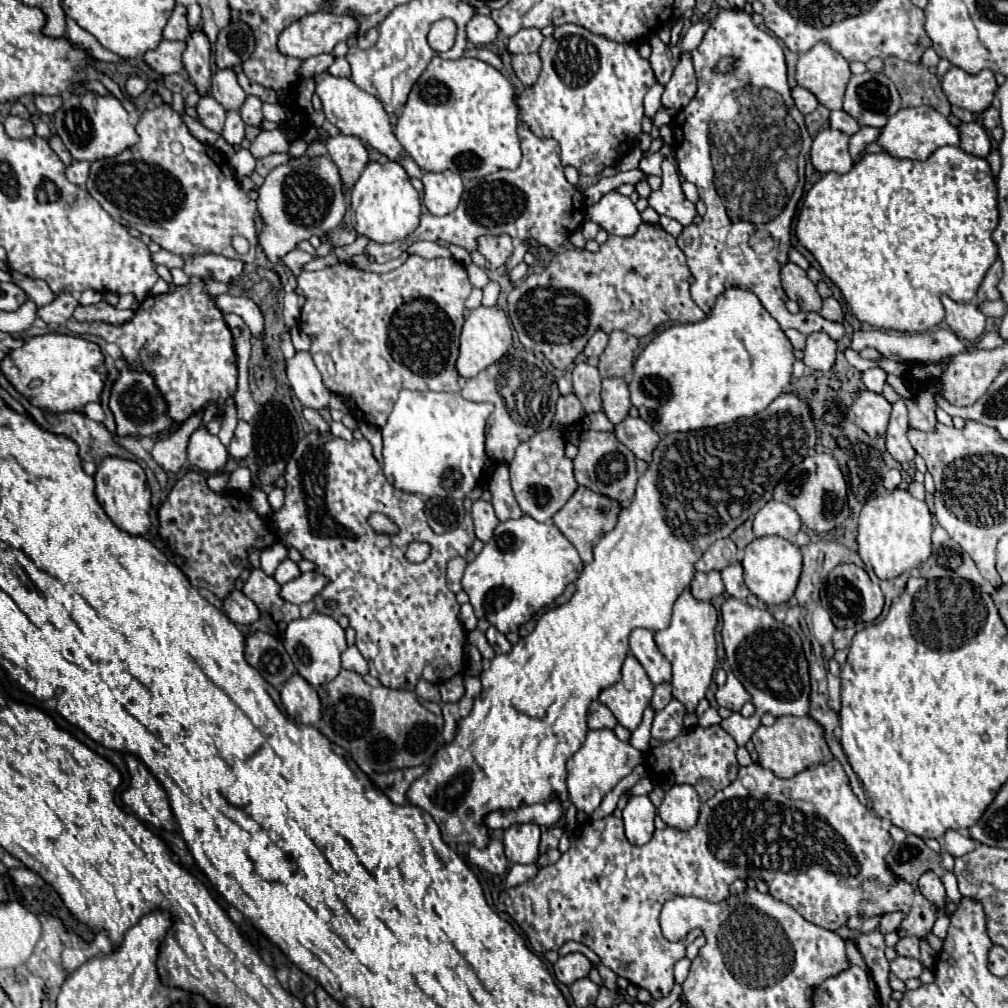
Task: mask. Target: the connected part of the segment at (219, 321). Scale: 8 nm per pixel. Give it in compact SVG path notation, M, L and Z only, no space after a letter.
M194 276L194 278L190 278L188 284L176 286L172 292L166 292L160 296L148 296L134 312L134 318L126 324L114 326L114 324L106 324L106 322L78 322L78 320L70 318L66 322L66 328L74 334L94 334L94 336L104 338L106 342L114 342L122 350L122 356L138 356L138 352L140 352L140 358L130 362L130 366L134 370L144 370L154 378L156 386L160 388L160 392L164 394L166 402L168 402L168 416L172 420L186 422L190 418L190 414L206 408L210 400L214 400L218 404L218 408L224 410L224 398L228 398L236 392L238 370L236 370L234 340L232 340L232 332L230 332L228 324L224 322L222 312L216 308L216 298L206 292L204 282L206 282L206 278Z

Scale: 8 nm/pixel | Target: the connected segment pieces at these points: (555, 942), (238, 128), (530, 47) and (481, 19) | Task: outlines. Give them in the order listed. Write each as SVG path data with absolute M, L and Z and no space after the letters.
M836 758L828 764L814 764L788 780L780 780L774 772L768 772L758 764L750 764L740 768L734 784L716 792L702 804L698 824L686 832L674 828L656 830L648 844L634 846L624 836L622 818L606 816L602 820L584 820L570 836L570 850L564 852L556 864L538 870L526 884L504 890L500 894L498 910L506 910L506 914L518 922L534 952L544 954L548 950L560 950L560 946L570 940L582 942L598 954L606 968L630 980L634 986L646 988L654 1000L670 994L674 986L674 964L686 956L686 946L702 935L702 930L696 928L680 942L666 940L658 924L664 902L674 896L696 896L706 902L722 902L728 898L728 888L736 878L764 880L776 900L792 906L808 922L828 930L840 930L850 916L866 920L888 912L904 912L898 936L926 938L940 916L940 908L930 900L924 900L918 886L904 884L904 880L896 880L896 876L888 872L884 856L888 856L894 842L880 822L882 820L856 798L844 768Z
M236 110L228 112L228 118L226 118L226 126L224 126L224 132L222 136L230 142L230 144L240 144L244 140L244 120L240 118L240 114Z
M526 28L516 32L514 36L510 36L508 42L508 50L512 54L530 54L530 52L538 52L540 44L542 44L544 36L538 28Z
M476 14L468 24L466 24L466 36L468 42L472 42L474 46L480 44L490 44L496 40L498 36L498 26L490 16L480 16Z

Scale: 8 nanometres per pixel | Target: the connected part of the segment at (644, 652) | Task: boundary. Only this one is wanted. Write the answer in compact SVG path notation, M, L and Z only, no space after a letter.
M638 628L630 634L630 650L640 660L644 670L648 672L652 684L662 684L672 680L672 670L666 656L654 644L654 632L646 628Z

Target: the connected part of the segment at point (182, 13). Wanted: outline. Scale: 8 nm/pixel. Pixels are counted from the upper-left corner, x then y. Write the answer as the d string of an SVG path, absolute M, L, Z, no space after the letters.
M176 4L164 28L164 38L166 40L186 40L188 36L190 36L190 30L188 30L188 20L186 20L186 6Z

